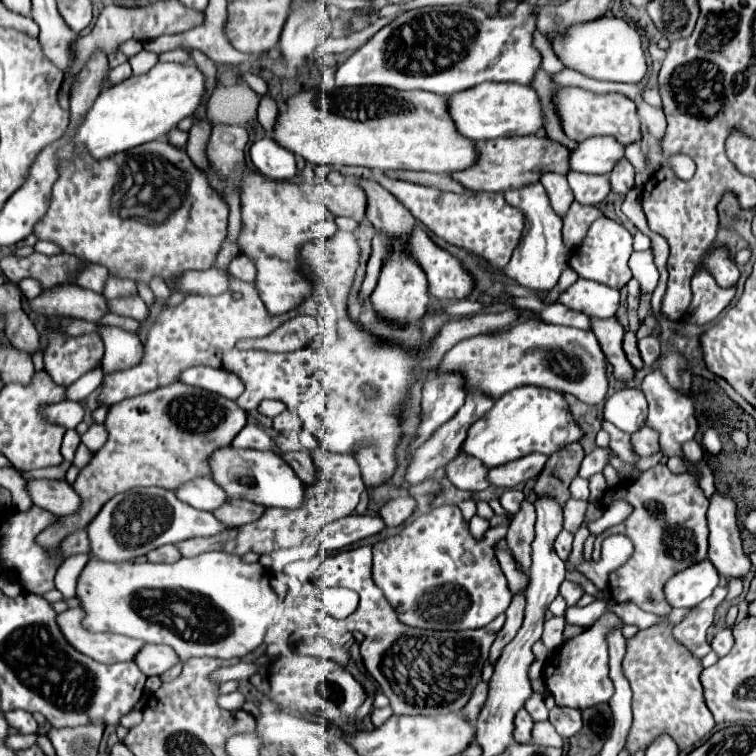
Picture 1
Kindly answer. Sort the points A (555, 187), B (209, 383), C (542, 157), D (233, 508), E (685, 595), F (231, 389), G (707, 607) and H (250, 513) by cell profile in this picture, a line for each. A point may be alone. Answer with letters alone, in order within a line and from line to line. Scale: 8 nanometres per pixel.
A
B F
C
D H
E
G

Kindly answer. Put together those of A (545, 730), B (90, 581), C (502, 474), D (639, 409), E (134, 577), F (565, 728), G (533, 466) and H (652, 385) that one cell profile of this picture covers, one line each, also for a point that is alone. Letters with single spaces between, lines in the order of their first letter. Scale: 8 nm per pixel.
A
B E
C G
D
F
H

